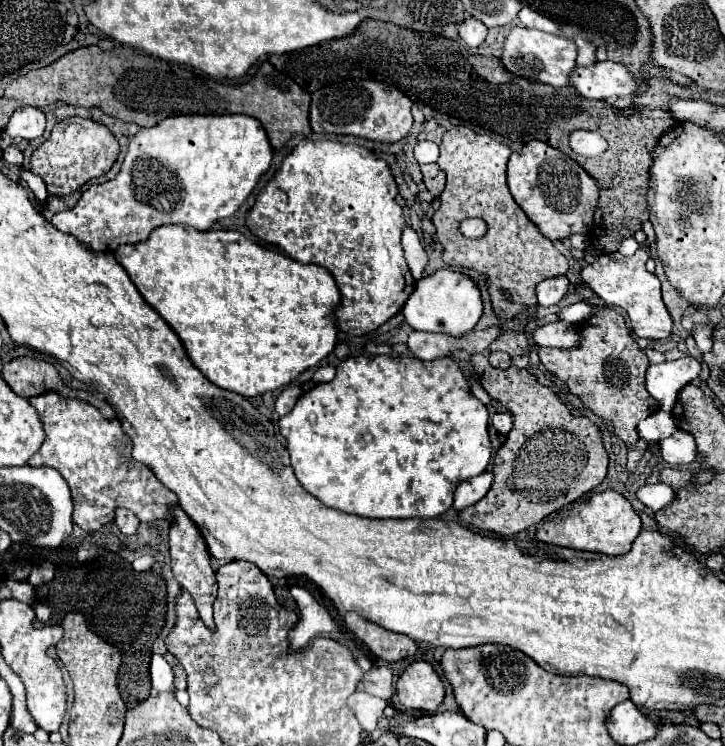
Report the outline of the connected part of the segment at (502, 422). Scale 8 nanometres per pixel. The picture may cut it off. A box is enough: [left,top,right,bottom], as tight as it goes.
[493,413,513,435]

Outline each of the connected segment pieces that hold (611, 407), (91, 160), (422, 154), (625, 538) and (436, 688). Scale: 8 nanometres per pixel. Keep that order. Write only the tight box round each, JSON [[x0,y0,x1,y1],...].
[[539,307,659,445],[31,117,119,197],[415,141,439,163],[537,489,641,555],[395,661,445,711]]

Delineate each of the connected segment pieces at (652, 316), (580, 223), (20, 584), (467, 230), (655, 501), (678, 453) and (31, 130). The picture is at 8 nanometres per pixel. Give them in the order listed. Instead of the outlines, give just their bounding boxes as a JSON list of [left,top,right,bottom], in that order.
[[581,249,671,339],[507,141,599,241],[7,579,35,605],[461,219,487,239],[637,483,677,513],[659,429,697,467],[5,107,45,139]]

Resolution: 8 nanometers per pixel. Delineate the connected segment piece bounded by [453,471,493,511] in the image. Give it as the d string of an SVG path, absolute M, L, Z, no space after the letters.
M485 471L481 475L473 477L473 479L467 479L467 481L459 483L459 487L455 491L453 507L457 511L461 511L461 509L465 509L469 505L475 505L479 499L483 499L487 495L491 483L493 483L493 473L491 471Z

